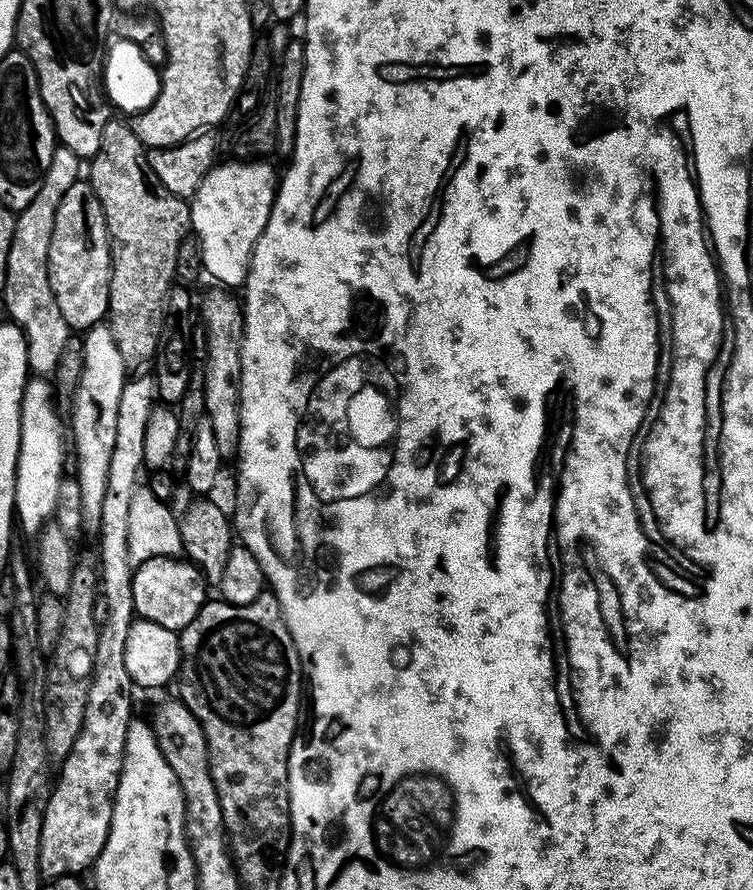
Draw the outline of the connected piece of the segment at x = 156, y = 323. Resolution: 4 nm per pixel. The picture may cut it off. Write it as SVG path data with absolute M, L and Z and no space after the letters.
M116 118L109 119L106 130L102 130L102 146L98 146L98 154L92 157L90 167L92 169L89 172L87 169L86 176L94 194L98 194L98 202L106 218L108 238L112 241L112 277L107 319L125 369L144 370L147 364L149 367L155 361L166 332L164 316L168 307L168 294L174 287L172 279L176 276L176 263L180 260L184 235L190 232L190 204L187 199L170 194L170 190L158 182L154 170L150 170L148 165L144 143L134 134L131 123L124 121L123 124Z

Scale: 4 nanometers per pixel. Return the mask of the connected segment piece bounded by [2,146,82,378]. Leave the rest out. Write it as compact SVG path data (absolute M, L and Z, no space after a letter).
M62 146L56 147L54 150L54 158L50 158L50 170L46 170L46 178L42 178L42 190L38 190L38 198L34 198L34 202L30 202L30 206L26 206L16 217L16 229L14 230L14 242L10 242L10 258L8 259L8 273L6 274L6 282L2 286L4 292L4 304L8 307L11 323L17 324L28 342L28 366L35 375L45 378L51 377L55 373L58 362L62 358L62 350L66 350L70 339L70 329L66 318L62 318L62 310L58 310L58 302L54 302L54 290L50 290L50 274L48 273L48 259L50 258L50 237L54 234L54 214L58 214L58 206L62 203L62 194L66 194L66 190L70 190L70 186L74 186L76 180L81 179L82 161L79 156L74 154L74 150L66 150Z

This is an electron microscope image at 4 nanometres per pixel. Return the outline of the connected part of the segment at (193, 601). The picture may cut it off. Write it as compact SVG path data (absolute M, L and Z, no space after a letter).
M155 556L142 562L132 574L134 613L141 621L149 620L173 634L179 634L200 612L206 602L206 577L191 560L176 556Z

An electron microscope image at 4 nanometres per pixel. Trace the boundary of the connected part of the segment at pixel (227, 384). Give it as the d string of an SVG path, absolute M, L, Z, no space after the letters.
M220 286L212 289L204 296L204 301L199 301L198 312L204 319L204 336L208 339L208 365L204 368L204 415L206 422L214 430L214 442L218 446L221 457L237 451L240 443L240 371L242 370L242 342L244 341L244 310L239 299L236 300L231 291Z

